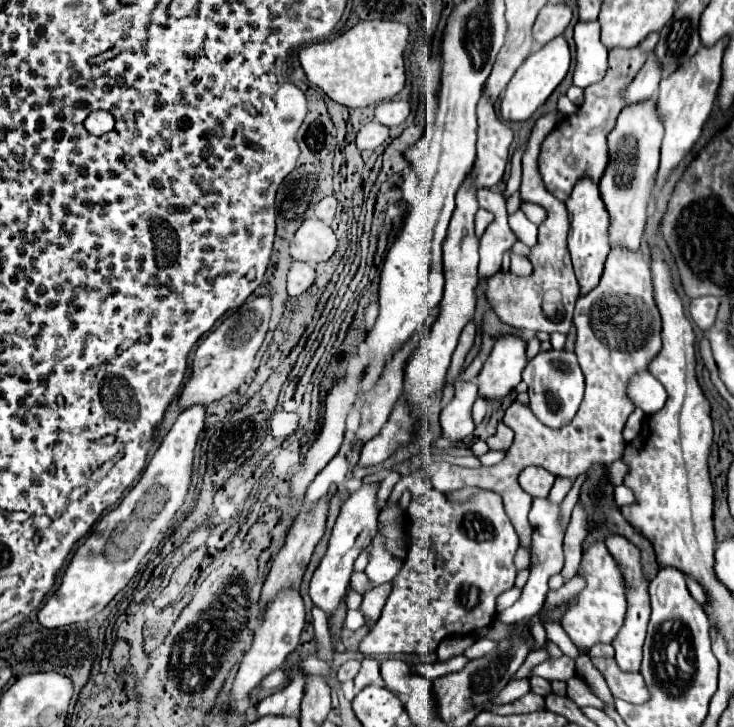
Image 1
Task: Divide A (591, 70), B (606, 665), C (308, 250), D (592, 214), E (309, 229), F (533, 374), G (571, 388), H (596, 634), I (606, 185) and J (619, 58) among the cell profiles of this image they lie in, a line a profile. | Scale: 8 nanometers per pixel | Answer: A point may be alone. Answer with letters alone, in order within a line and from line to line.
A
B
C E
D
F G
H
I
J

